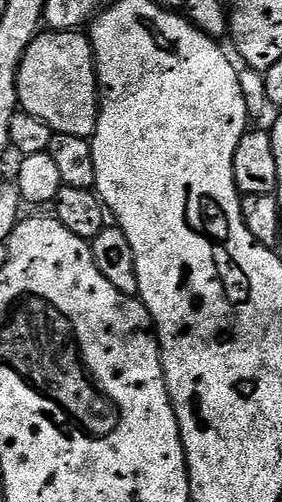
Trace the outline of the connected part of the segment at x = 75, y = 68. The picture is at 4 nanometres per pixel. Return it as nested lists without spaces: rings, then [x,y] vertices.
[[[43,31],[29,43],[17,71],[20,110],[37,115],[55,133],[91,138],[99,118],[99,77],[95,74],[95,52],[90,36],[79,31]]]

